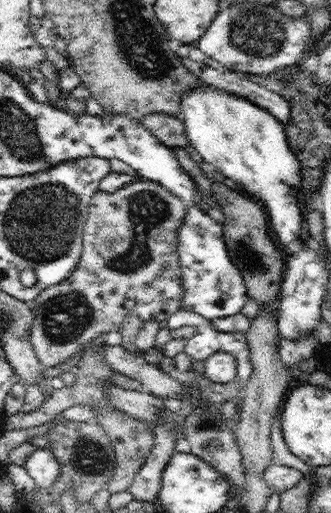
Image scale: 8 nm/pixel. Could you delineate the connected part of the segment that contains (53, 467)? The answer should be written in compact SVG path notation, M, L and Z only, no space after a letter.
M37 448L28 458L24 465L27 473L35 480L36 487L51 487L58 480L61 466L53 452L49 448Z

